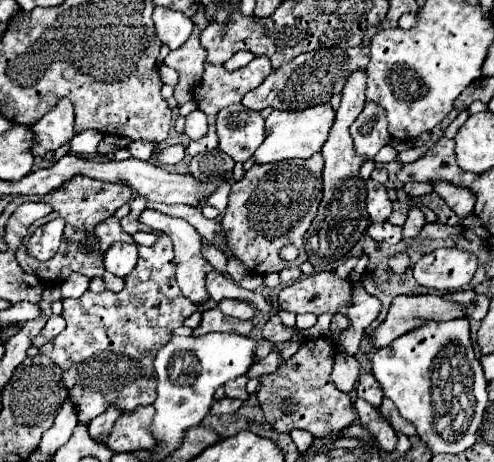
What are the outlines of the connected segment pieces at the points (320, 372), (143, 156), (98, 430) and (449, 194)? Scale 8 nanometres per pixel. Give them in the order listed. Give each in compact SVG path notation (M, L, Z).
M314 338L306 340L304 346L286 360L274 374L262 376L258 386L258 400L260 408L264 410L266 422L278 432L292 432L292 430L306 430L314 438L330 436L332 432L340 432L342 428L350 426L356 418L352 400L346 392L340 392L330 378L332 372L332 356L336 346L330 338Z
M130 142L128 146L130 154L134 158L140 158L140 160L152 160L154 152L156 152L156 144L150 144L150 142Z
M110 406L104 414L100 414L98 418L94 418L90 422L90 438L94 442L98 440L98 444L106 446L106 436L110 434L110 428L114 426L114 422L116 422L118 416L120 416L120 410L114 408L114 406Z
M434 182L434 190L438 196L442 196L442 200L446 200L446 204L460 214L460 218L464 220L472 208L474 208L474 194L466 188L448 184L448 182Z

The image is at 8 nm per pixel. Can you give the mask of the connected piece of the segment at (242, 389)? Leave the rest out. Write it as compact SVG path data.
M240 376L240 378L230 380L230 382L224 386L224 388L226 388L226 396L228 396L228 398L240 398L240 400L246 400L246 398L248 398L246 382L248 382L246 376Z

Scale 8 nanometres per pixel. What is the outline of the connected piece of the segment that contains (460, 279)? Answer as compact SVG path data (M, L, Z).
M452 248L434 250L422 256L412 269L413 277L421 286L449 292L468 284L478 268L474 254Z

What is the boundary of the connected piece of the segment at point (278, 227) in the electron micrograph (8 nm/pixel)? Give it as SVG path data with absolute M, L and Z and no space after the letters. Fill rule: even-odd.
M314 154L308 160L254 164L244 178L232 186L230 202L220 224L226 234L228 248L252 274L280 272L306 262L304 234L310 228L322 200L322 164L322 154ZM286 244L300 250L300 256L294 262L278 258L278 250Z

